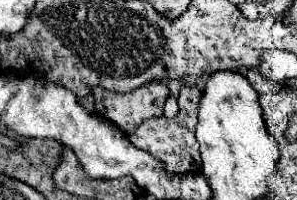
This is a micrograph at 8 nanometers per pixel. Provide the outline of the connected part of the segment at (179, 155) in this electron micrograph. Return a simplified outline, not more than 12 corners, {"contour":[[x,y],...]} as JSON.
{"contour":[[184,85],[176,117],[144,121],[128,139],[170,173],[200,171],[200,91]]}

